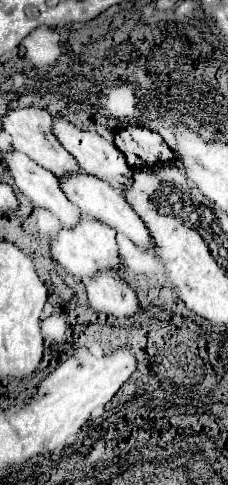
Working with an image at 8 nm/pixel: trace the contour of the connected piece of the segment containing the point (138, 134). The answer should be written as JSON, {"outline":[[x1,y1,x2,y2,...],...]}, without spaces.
{"outline":[[129,126,115,130,115,146,125,154,127,164,131,168,153,168,157,164,173,160,171,148,163,142,157,132,149,128]]}

